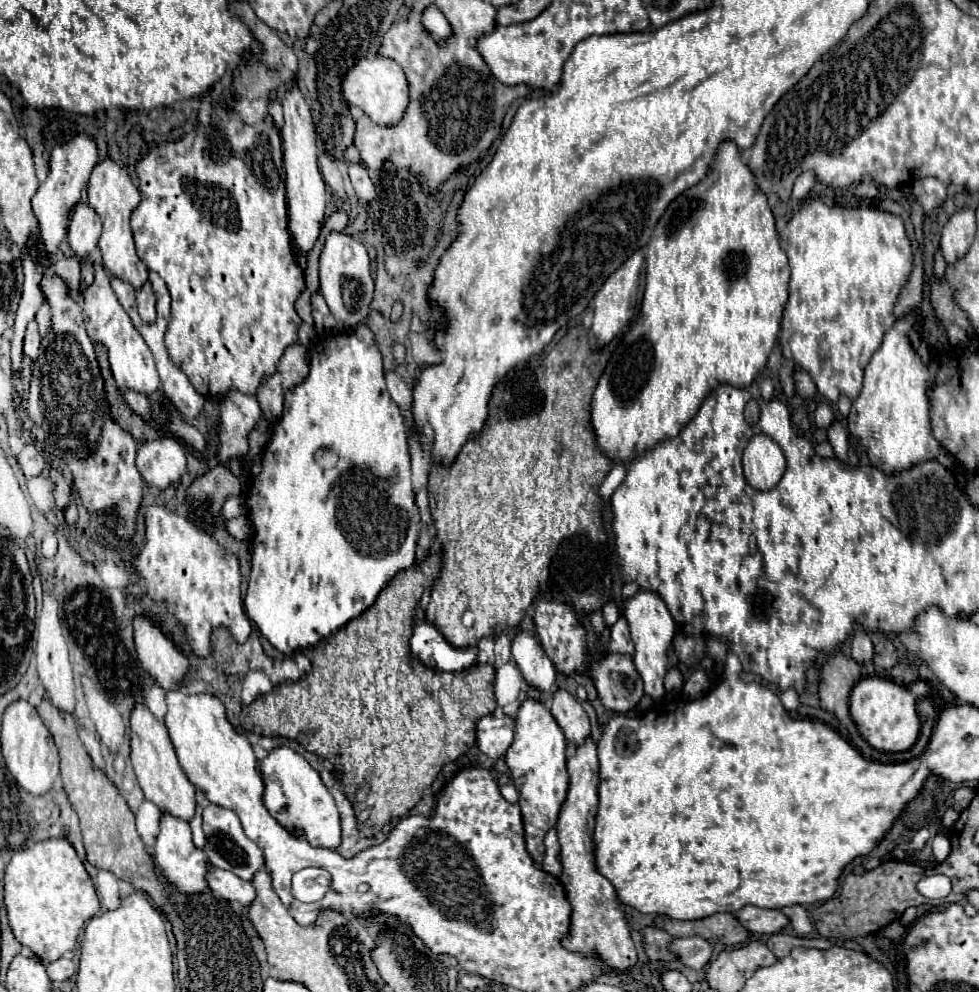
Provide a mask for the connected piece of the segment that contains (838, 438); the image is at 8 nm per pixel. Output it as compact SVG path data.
M835 422L835 424L827 430L827 436L829 436L829 444L831 444L833 450L835 450L837 460L847 464L847 432L845 432L845 428L843 428L839 422Z

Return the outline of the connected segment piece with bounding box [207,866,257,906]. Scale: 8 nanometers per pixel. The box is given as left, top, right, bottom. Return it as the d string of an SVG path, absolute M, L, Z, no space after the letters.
M211 866L207 880L209 880L211 890L219 898L225 898L229 902L239 902L243 906L249 906L249 904L253 904L253 898L257 896L251 882L245 882L245 880L237 878L233 872L227 872L227 870L221 870L215 866Z

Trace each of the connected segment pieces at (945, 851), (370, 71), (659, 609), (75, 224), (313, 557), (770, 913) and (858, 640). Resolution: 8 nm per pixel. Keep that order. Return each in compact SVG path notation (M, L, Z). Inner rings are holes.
M937 834L933 838L933 856L937 862L943 862L947 856L949 856L949 850L951 850L951 844L947 840L947 836L943 834Z
M373 56L373 58L361 58L351 68L349 74L341 80L341 94L349 106L361 108L373 122L377 124L397 124L407 108L409 102L409 88L405 74L401 66L385 56Z
M637 592L635 596L625 598L623 616L629 624L631 638L635 642L633 662L635 662L635 668L645 682L645 694L651 696L653 700L661 700L665 694L663 680L667 674L667 650L669 650L673 636L675 636L673 618L671 618L665 602L657 594L645 594L645 592Z
M77 204L71 214L67 238L69 246L77 258L85 258L99 242L101 236L101 220L93 208L87 204Z
M359 324L353 332L349 334L337 334L329 338L321 338L313 350L311 350L311 370L309 376L305 378L303 384L295 386L285 394L285 408L279 424L273 430L273 436L265 448L263 454L263 464L261 464L261 474L253 480L249 498L247 498L247 508L249 508L249 520L255 528L255 538L251 546L253 554L253 568L249 576L249 588L243 598L245 612L249 620L259 628L259 632L269 640L273 648L283 652L285 656L291 656L295 650L305 650L315 646L321 638L327 638L329 634L337 632L345 622L351 622L353 618L361 616L377 598L377 594L397 576L397 572L413 568L417 560L417 540L421 532L421 516L419 508L415 502L415 492L411 486L411 464L409 464L409 450L407 450L407 432L405 424L401 418L401 412L397 404L391 400L387 388L385 388L385 378L383 378L383 364L381 364L381 352L373 340L371 330L365 324ZM355 411L355 432L351 430L351 414Z
M745 906L735 912L735 916L749 932L755 934L777 934L789 924L789 918L781 910L765 910L757 906Z
M857 632L853 636L853 644L851 644L851 656L855 662L861 662L861 664L867 664L873 660L873 640L869 638L867 632Z

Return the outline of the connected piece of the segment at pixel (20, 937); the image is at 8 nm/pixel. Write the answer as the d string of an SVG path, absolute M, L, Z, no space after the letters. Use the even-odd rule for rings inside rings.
M51 838L37 842L21 852L17 852L7 870L5 870L5 908L9 916L9 926L15 934L15 940L43 960L43 962L55 962L59 960L67 950L73 950L77 944L79 930L83 924L93 918L99 912L99 900L93 888L93 882L83 866L83 862L77 858L75 848L63 840L63 838Z

